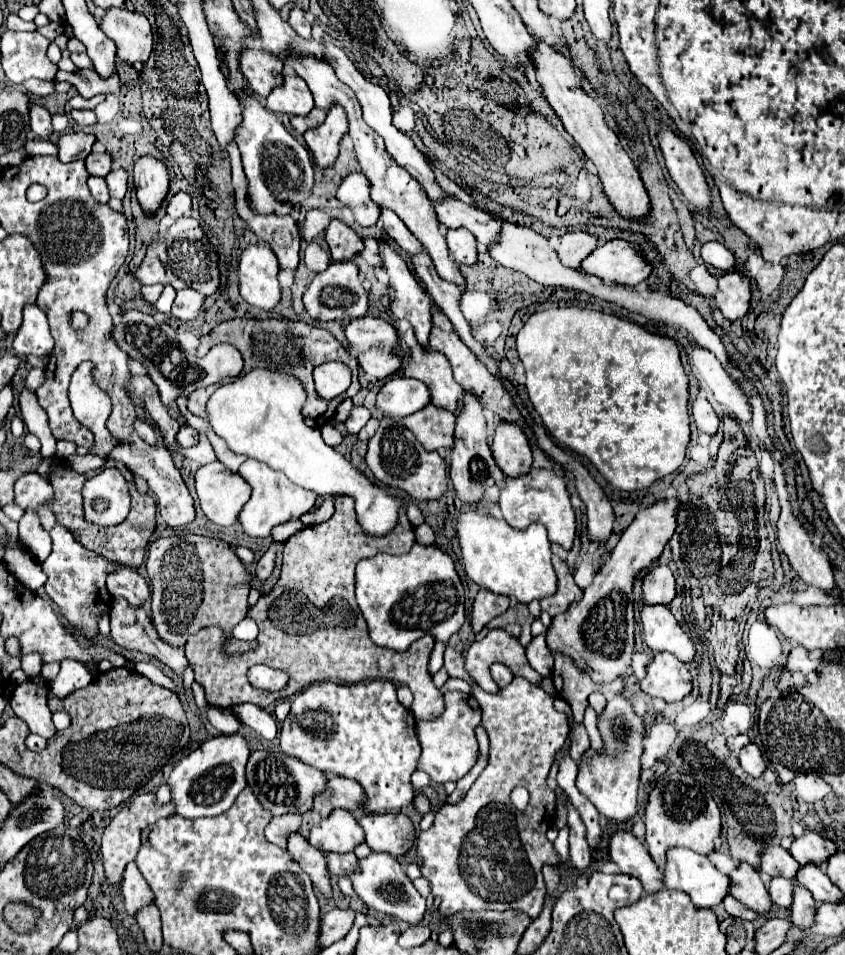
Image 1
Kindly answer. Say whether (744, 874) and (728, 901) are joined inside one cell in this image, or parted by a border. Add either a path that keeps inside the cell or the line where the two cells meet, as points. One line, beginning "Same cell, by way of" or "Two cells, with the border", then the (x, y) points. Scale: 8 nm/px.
Two cells, with the border (728, 893), (731, 893), (737, 900), (741, 900), (741, 902), (744, 902), (749, 908), (752, 908), (755, 912), (759, 912), (760, 915), (765, 916)

